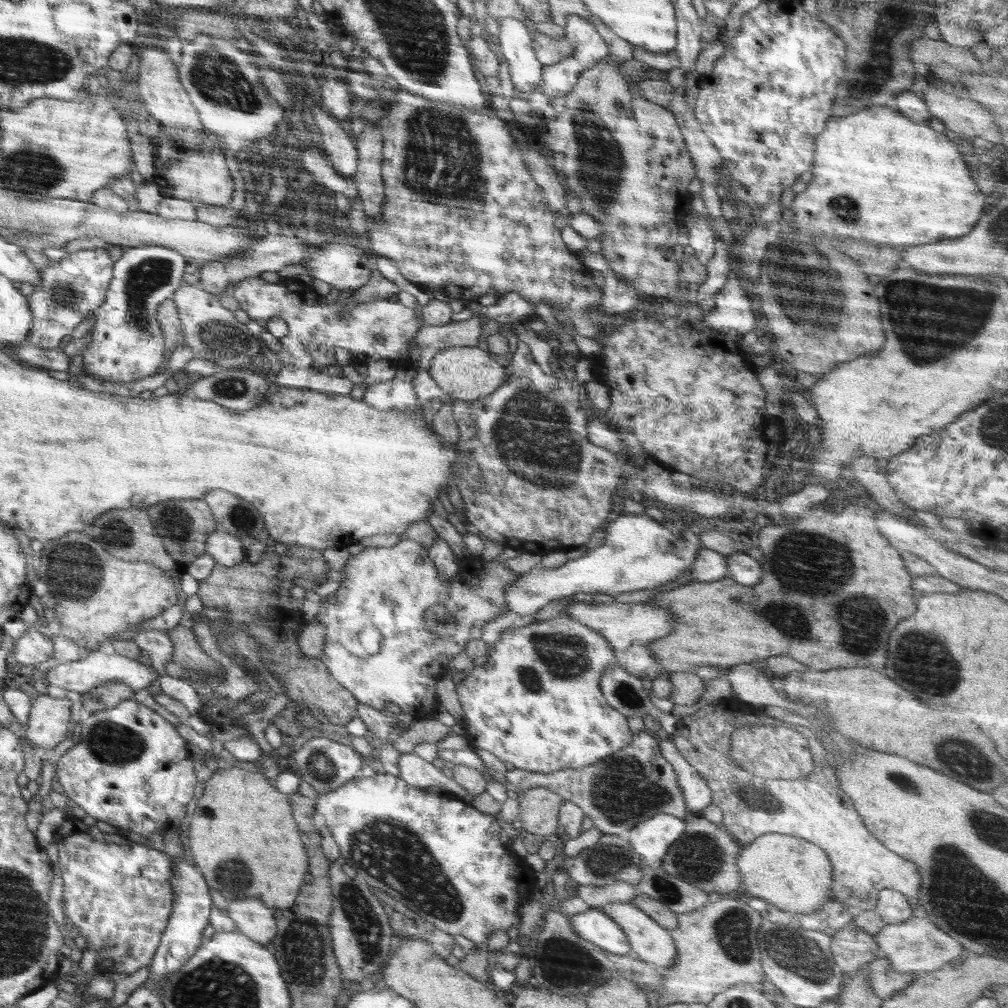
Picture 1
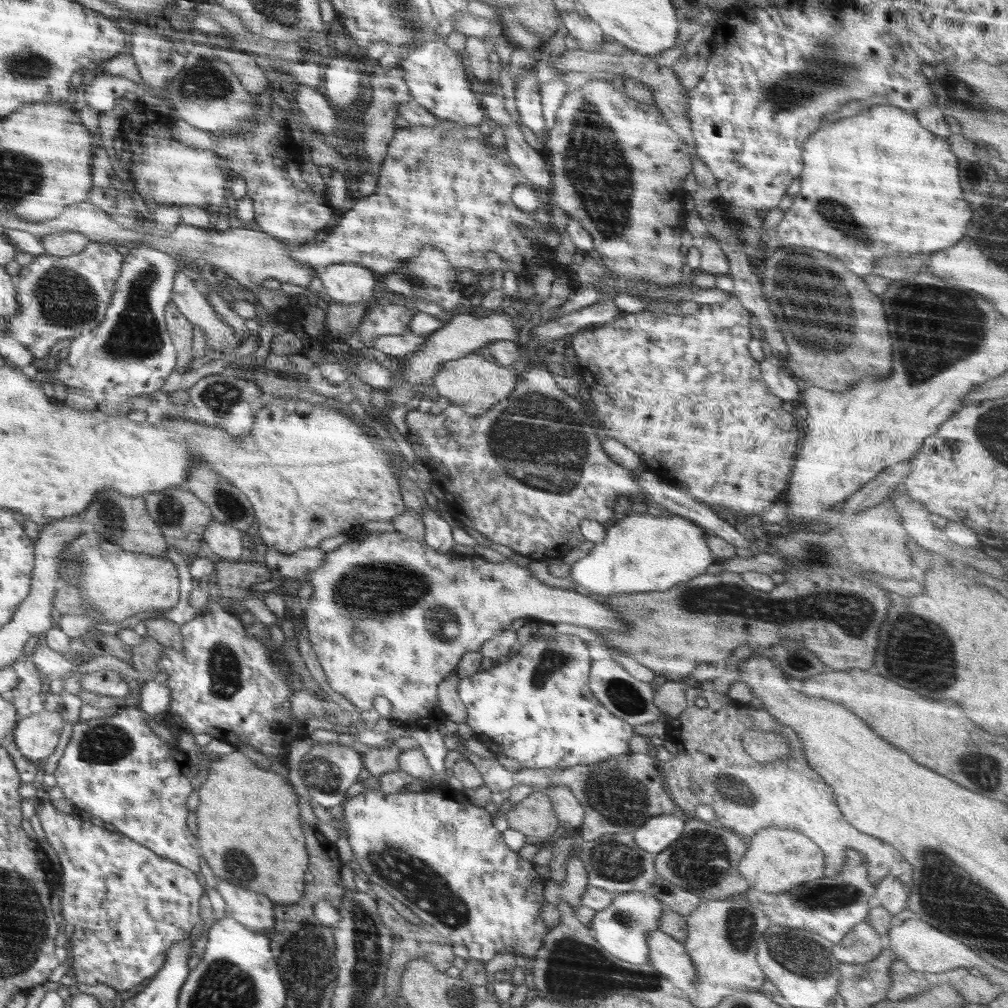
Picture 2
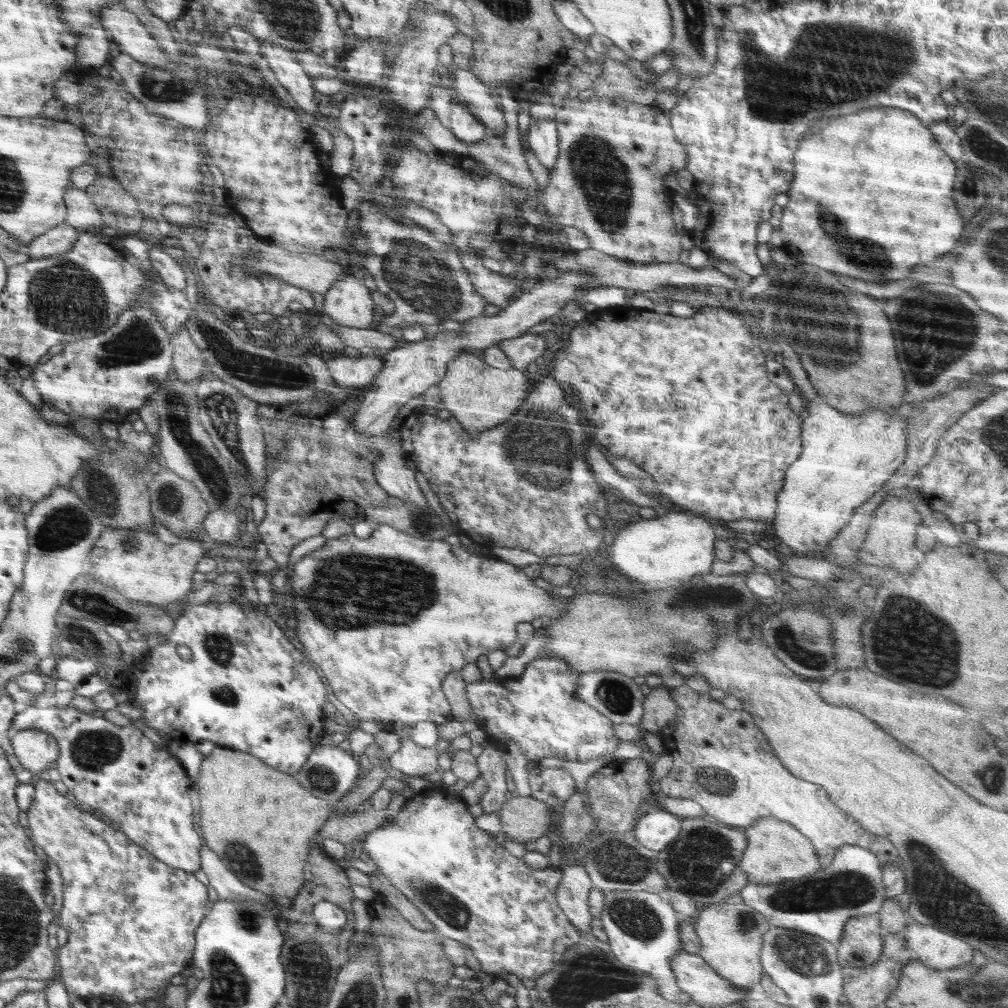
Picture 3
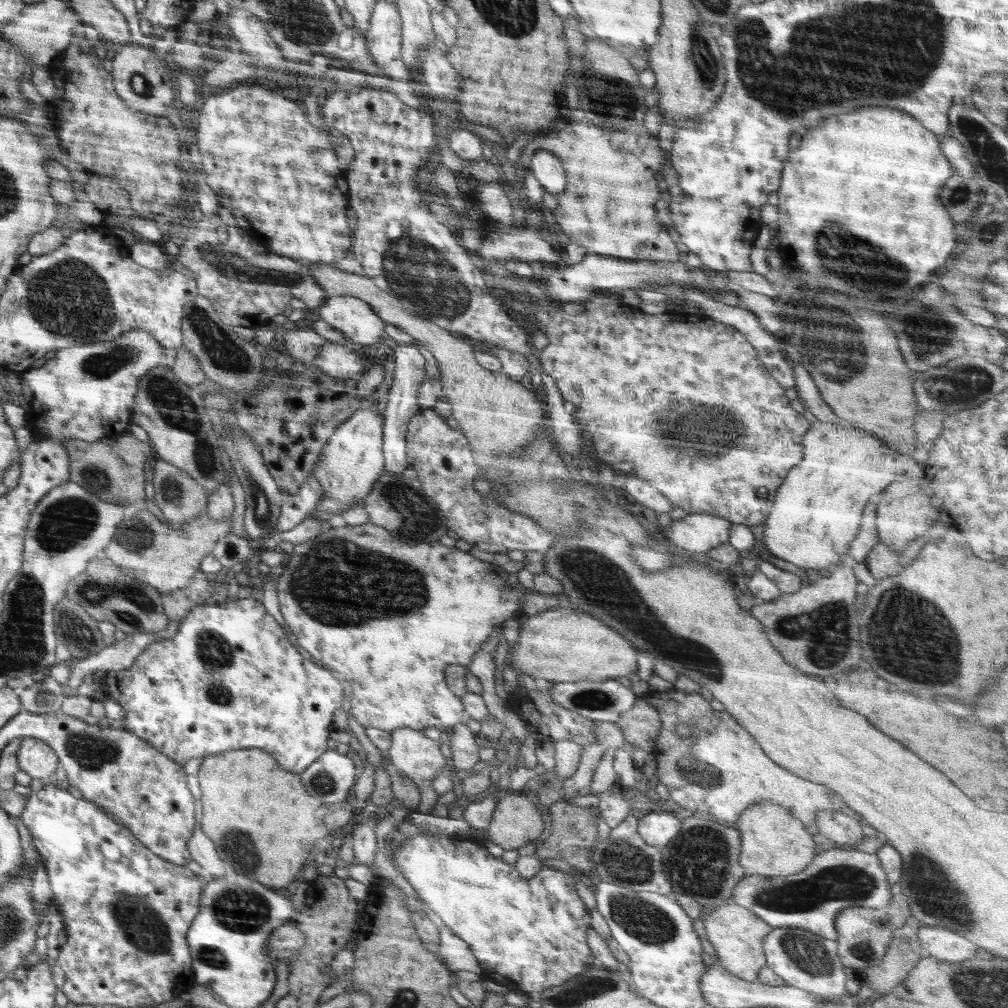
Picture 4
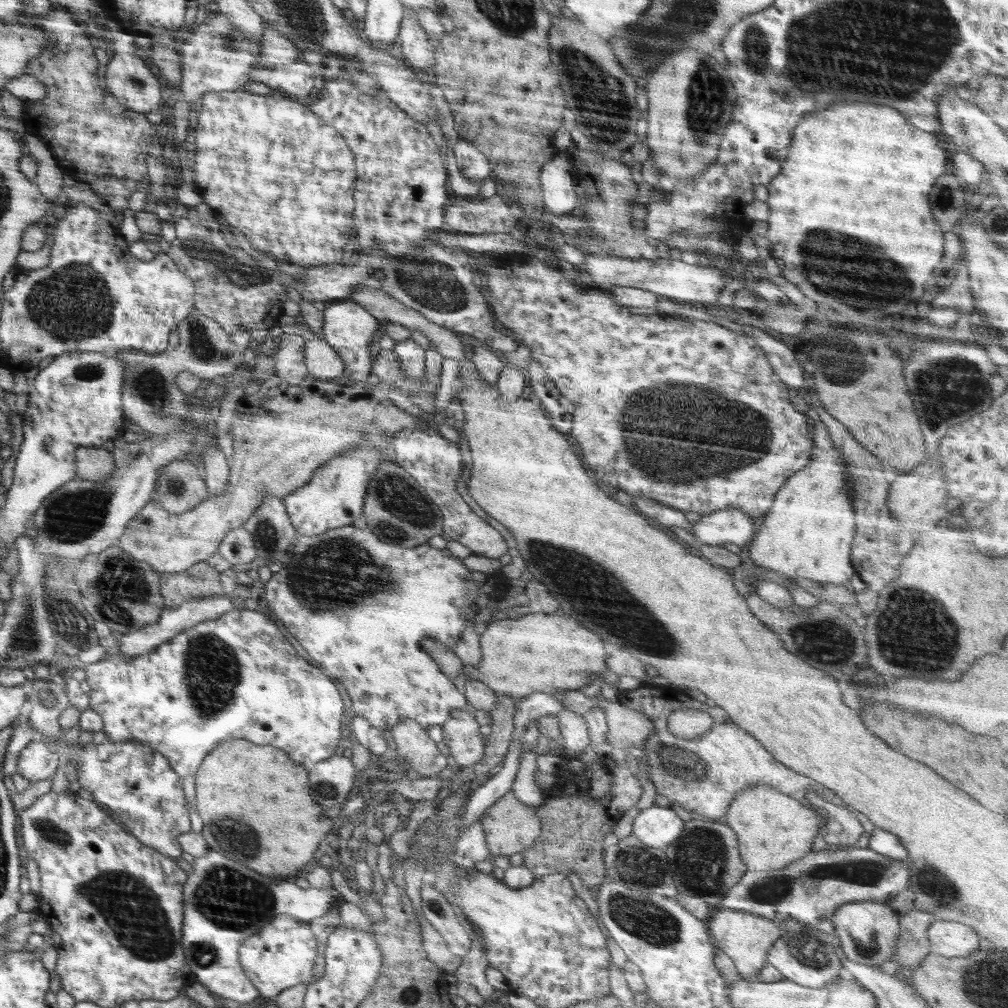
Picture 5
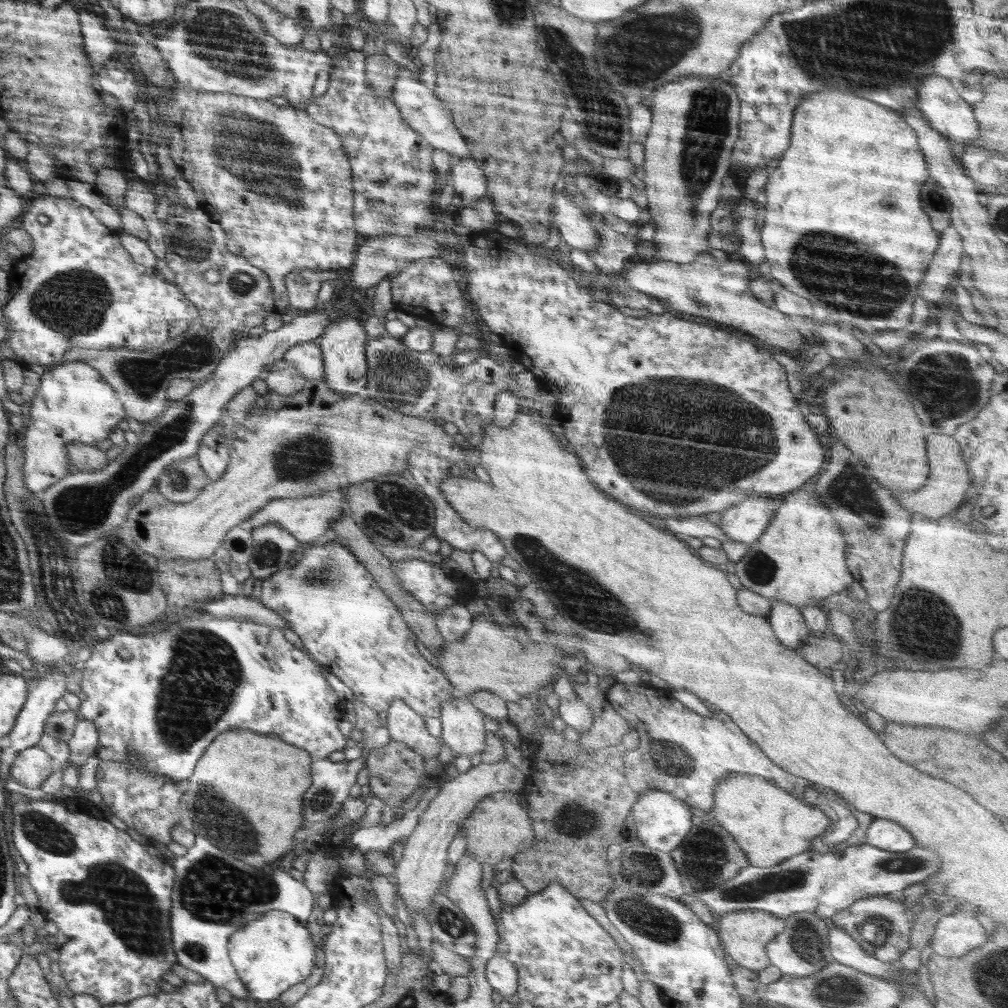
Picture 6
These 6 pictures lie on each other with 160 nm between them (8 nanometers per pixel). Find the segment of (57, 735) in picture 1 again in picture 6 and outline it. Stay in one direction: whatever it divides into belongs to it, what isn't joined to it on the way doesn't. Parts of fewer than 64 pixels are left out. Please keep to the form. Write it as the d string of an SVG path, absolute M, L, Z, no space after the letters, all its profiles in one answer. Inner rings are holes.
M38 745L24 749L9 770L9 778L28 788L41 788L54 772L54 758Z

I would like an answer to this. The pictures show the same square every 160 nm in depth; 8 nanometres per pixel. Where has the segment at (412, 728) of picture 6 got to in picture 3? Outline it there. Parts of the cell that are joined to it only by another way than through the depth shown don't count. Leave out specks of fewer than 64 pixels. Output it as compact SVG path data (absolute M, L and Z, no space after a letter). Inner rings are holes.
M410 737L400 739L400 748L389 757L390 766L409 776L422 777L438 771L439 752L436 748L417 745Z

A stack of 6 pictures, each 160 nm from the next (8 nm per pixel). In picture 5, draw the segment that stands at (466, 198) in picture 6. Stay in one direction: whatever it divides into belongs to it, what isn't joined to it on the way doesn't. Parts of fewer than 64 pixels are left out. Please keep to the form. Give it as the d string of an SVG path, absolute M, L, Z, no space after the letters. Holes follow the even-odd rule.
M459 139L453 150L462 176L481 184L492 175L489 160L472 143Z

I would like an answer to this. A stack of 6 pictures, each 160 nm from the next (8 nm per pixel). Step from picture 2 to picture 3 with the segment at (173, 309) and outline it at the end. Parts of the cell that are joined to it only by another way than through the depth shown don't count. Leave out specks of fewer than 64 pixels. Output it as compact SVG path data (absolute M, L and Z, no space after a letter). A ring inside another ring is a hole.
M185 325L181 326L181 329L171 337L171 345L174 350L172 370L176 372L177 379L189 382L200 378L205 362Z

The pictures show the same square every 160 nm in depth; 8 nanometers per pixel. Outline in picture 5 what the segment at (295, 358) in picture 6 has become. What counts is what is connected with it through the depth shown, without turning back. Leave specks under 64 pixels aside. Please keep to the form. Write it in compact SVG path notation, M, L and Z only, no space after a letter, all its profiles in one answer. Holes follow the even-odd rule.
M322 338L309 340L304 345L304 362L308 375L320 379L342 377L344 374L344 361L340 355Z

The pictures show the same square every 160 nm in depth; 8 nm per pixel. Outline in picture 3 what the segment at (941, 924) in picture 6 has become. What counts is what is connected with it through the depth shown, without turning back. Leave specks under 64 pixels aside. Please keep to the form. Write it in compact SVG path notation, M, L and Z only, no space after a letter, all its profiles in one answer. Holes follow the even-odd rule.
M912 921L903 931L903 937L914 960L933 969L958 968L971 961L974 954L966 942L938 930L934 925L926 926Z

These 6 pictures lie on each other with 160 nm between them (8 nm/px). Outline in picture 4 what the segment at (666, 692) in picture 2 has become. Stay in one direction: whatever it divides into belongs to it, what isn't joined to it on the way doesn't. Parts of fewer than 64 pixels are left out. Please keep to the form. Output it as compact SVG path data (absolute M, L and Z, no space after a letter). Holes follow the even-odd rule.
M637 698L630 710L620 714L615 726L621 728L625 742L633 749L650 753L661 731L661 720L659 712L650 703Z

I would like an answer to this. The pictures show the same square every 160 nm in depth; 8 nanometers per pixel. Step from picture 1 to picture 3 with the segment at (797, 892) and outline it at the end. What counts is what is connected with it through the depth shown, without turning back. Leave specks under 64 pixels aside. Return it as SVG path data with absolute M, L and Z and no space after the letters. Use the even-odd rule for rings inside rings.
M760 818L756 824L740 828L748 840L740 859L740 868L746 873L749 883L776 885L780 881L795 880L816 872L820 867L816 849L806 836L802 836L795 826L778 818Z

